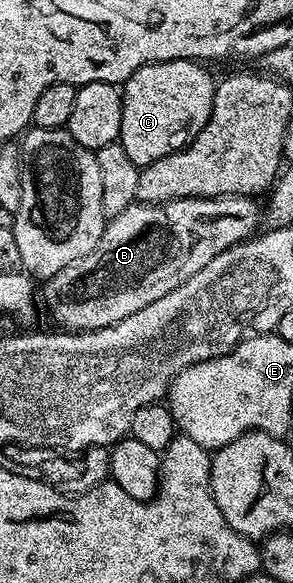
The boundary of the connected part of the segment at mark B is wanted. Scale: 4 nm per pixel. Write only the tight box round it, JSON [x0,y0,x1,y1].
[41,196,261,332]

